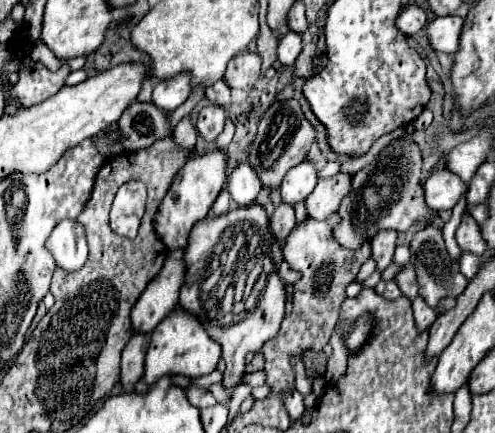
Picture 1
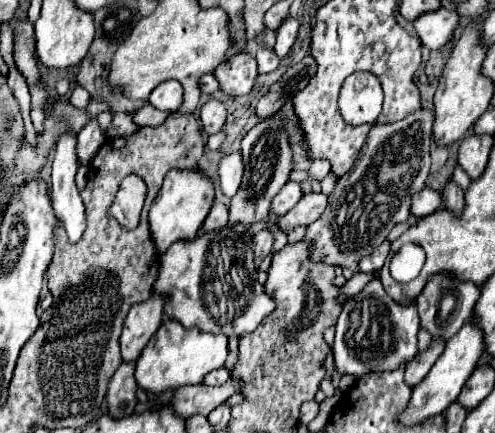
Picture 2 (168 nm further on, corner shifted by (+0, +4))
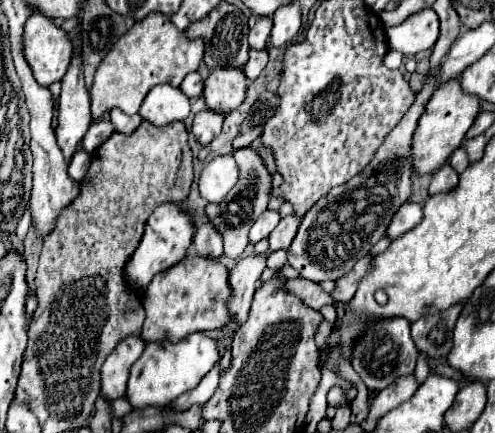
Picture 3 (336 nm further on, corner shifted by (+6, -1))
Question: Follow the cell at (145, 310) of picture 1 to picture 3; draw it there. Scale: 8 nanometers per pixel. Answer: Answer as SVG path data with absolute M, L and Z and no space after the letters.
M128 337L112 351L112 355L102 365L100 397L104 397L110 403L124 397L128 371L136 363L136 359L142 355L142 351L144 351L144 341L140 337Z

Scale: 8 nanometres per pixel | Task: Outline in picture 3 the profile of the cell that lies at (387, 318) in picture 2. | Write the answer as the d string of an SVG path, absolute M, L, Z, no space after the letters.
M388 319L374 323L366 329L366 335L356 343L352 355L352 367L358 371L362 381L370 391L382 391L384 387L392 385L398 377L412 375L416 369L416 345L410 337L410 321L406 319Z

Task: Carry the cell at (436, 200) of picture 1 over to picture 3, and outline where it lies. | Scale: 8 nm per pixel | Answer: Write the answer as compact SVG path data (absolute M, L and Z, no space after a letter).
M408 201L392 217L392 221L390 221L388 229L386 229L386 237L388 239L396 239L404 231L410 231L412 227L416 227L420 221L422 221L422 205Z

